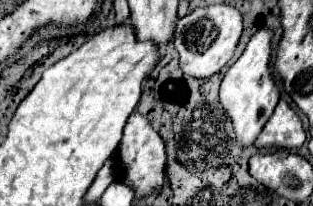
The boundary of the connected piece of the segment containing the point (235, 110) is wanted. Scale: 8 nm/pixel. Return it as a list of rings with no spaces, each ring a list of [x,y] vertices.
[[[268,27],[258,29],[252,39],[248,41],[244,53],[240,59],[226,71],[222,85],[220,85],[220,103],[226,111],[226,115],[232,119],[232,127],[236,133],[236,139],[248,147],[254,143],[258,133],[262,131],[264,123],[272,115],[274,107],[280,99],[280,89],[274,81],[274,75],[270,71],[270,55],[272,55],[272,37],[274,31]]]

